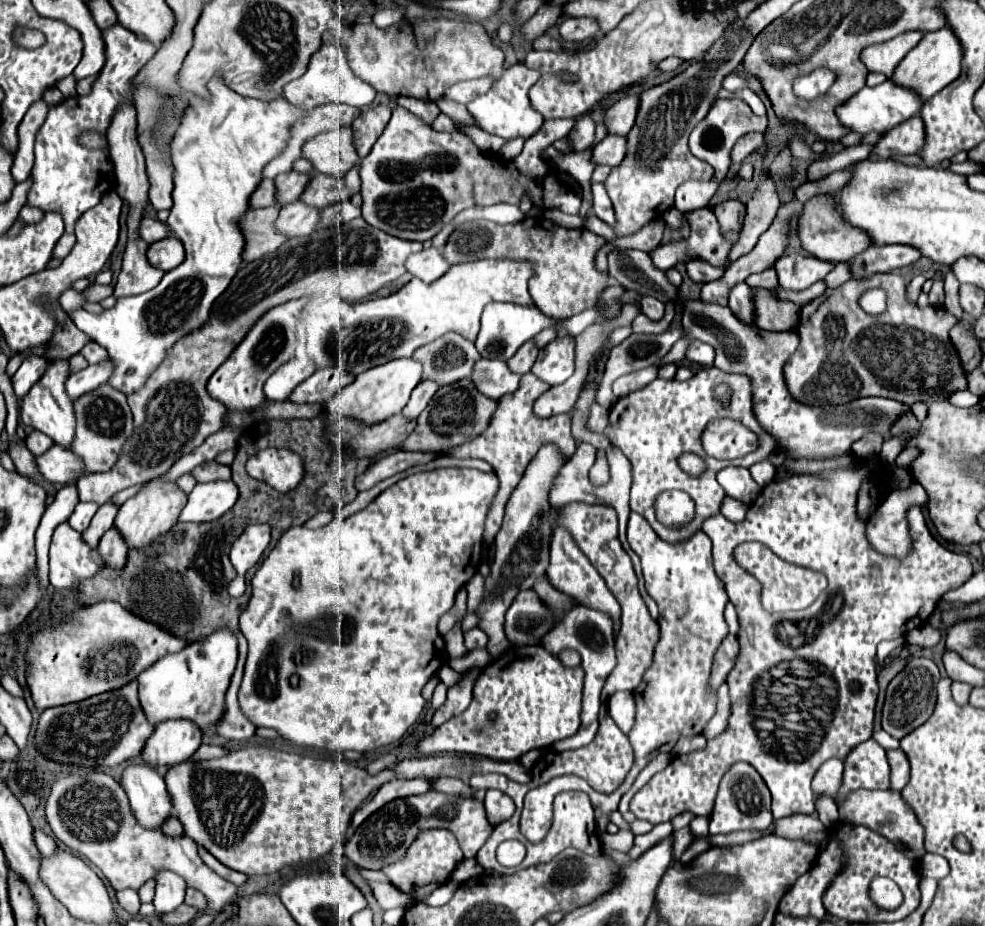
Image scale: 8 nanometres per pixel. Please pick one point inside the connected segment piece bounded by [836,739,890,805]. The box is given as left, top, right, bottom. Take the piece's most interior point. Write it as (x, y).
(866, 767)

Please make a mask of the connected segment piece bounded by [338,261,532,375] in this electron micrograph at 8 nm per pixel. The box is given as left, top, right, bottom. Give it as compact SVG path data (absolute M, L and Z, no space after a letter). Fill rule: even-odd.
M476 261L476 263L466 263L466 265L454 265L436 279L434 283L424 283L418 279L412 279L408 285L404 285L400 291L396 291L390 297L384 299L374 299L374 301L364 301L364 303L352 303L350 313L346 315L346 337L342 339L342 349L338 353L340 363L344 365L346 371L360 375L366 369L372 369L376 365L382 365L386 361L398 359L398 357L410 357L420 345L426 345L434 341L434 337L440 337L448 331L456 331L462 337L474 341L480 329L480 315L482 309L492 303L492 301L510 301L518 305L532 305L530 295L528 295L528 279L530 279L530 265L526 263L516 263L516 261Z

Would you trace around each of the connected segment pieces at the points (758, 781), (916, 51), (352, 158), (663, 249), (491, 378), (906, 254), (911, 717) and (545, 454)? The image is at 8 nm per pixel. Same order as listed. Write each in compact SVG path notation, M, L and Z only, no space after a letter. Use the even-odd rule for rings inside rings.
M748 763L732 765L722 779L714 811L710 815L710 833L730 833L738 829L766 829L774 817L770 809L770 791L758 771Z
M944 27L940 31L926 33L922 41L904 57L902 65L898 65L892 79L898 81L898 85L910 85L910 89L918 89L918 93L926 93L926 99L930 99L960 75L962 59L964 59L962 43L958 41L956 33L950 27Z
M342 125L312 137L306 141L302 157L314 163L316 173L344 177L360 159L354 147L352 127Z
M696 209L696 211L690 211L686 215L686 221L690 225L690 235L688 239L682 239L682 241L670 241L670 243L662 243L658 245L650 257L654 261L654 265L658 265L658 269L662 271L668 271L672 267L676 267L678 263L688 263L692 259L700 259L700 261L706 261L714 267L720 267L720 269L728 269L730 267L730 259L728 259L728 253L732 249L732 243L724 237L724 231L714 215L712 209Z
M480 359L472 373L472 381L486 397L500 399L518 389L520 375L512 373L508 363L502 359Z
M874 245L874 249L866 249L858 261L852 261L852 277L862 279L870 273L888 273L896 267L914 265L922 253L910 245Z
M916 657L906 663L906 667L890 681L886 689L886 703L882 709L882 729L896 739L906 737L916 727L930 719L936 707L936 683L940 681L940 671L932 659Z
M546 443L536 453L536 457L526 467L524 477L520 479L518 487L514 489L508 505L506 505L506 517L502 523L502 529L496 535L496 553L494 561L490 563L490 577L484 581L484 601L476 615L480 617L480 629L488 635L488 651L496 653L500 657L510 641L504 635L504 613L510 607L512 599L518 591L528 589L536 583L536 579L546 575L546 569L550 565L550 539L552 539L552 513L554 507L550 505L550 489L554 485L554 479L558 477L560 469L564 467L566 457L560 453L558 445Z

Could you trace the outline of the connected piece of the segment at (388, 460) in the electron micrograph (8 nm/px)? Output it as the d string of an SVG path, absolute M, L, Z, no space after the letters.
M396 451L396 453L388 453L382 455L366 473L362 473L362 477L356 479L356 487L358 491L370 489L374 487L378 481L384 481L400 471L406 471L414 465L426 463L426 455L424 453L408 453L408 451Z

